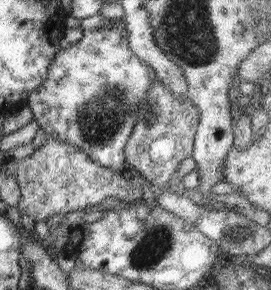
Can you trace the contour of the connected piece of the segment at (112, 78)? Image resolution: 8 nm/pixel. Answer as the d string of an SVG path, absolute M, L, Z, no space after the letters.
M123 20L115 22L111 28L84 31L83 35L76 44L65 44L62 50L56 52L54 60L48 66L46 82L28 96L28 106L31 107L38 128L43 128L54 137L66 139L96 161L96 164L113 171L128 173L124 148L136 125L138 112L146 107L145 100L150 93L152 81L157 78L156 72L150 64L132 54Z

